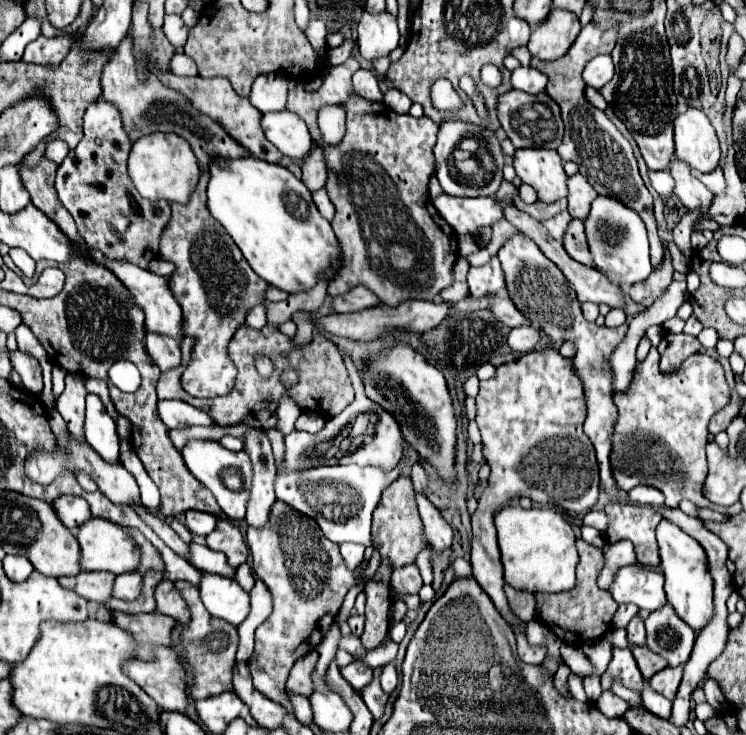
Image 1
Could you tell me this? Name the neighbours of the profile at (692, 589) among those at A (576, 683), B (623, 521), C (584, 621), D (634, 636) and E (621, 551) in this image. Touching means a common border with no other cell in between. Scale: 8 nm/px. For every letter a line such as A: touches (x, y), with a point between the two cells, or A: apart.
A: apart
B: touches (657, 544)
C: apart
D: apart
E: apart

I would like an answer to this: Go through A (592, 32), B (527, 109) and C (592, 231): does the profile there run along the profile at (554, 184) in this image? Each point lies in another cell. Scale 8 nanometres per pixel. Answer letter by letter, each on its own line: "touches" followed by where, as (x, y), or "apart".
A: touches (560, 156)
B: touches (537, 147)
C: apart

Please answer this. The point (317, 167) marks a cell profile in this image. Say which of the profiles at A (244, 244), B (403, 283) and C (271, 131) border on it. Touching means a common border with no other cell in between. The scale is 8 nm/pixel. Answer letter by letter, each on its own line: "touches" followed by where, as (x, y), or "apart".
A: touches (306, 186)
B: touches (324, 162)
C: touches (308, 154)

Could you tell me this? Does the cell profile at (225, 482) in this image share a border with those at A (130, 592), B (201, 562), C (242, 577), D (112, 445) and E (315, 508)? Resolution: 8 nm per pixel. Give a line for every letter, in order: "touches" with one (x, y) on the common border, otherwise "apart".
A: apart
B: apart
C: apart
D: apart
E: apart

